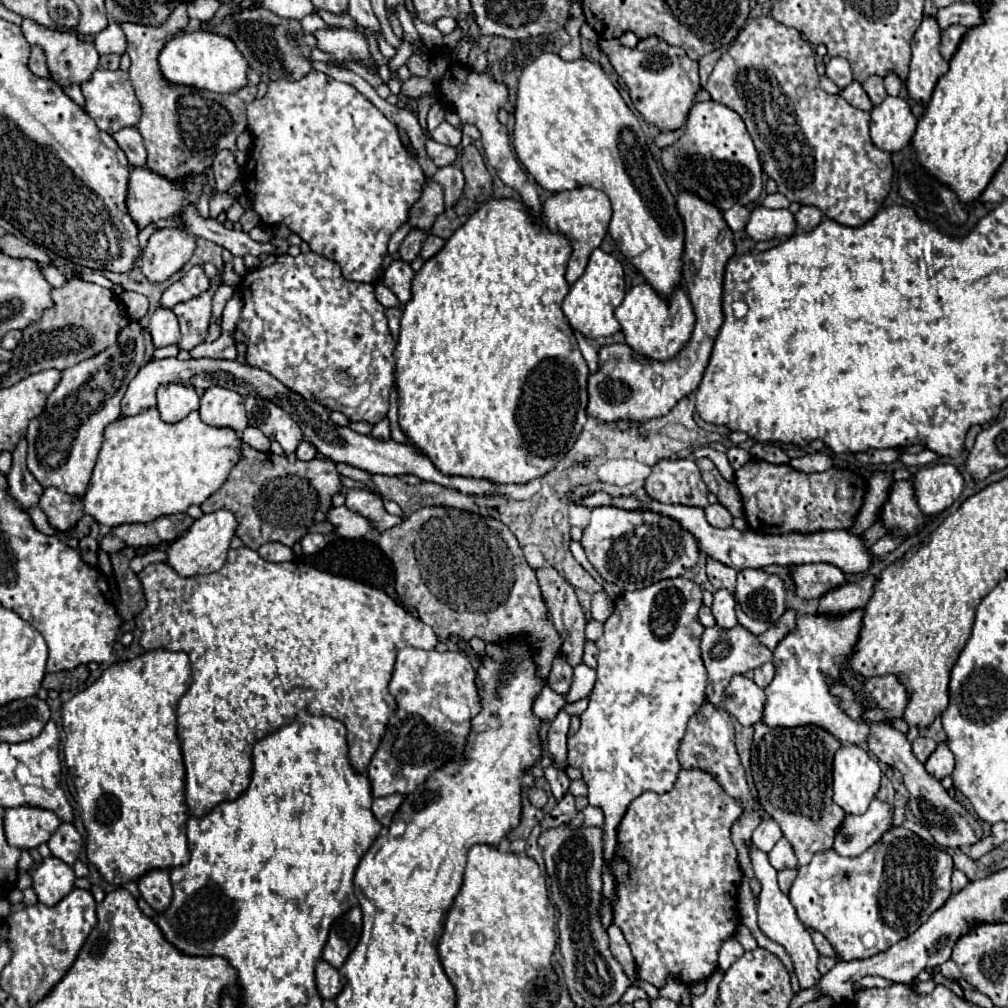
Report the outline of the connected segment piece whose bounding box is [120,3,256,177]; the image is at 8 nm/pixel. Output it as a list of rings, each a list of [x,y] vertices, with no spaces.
[[[186,5],[176,7],[168,19],[158,25],[142,25],[142,23],[120,23],[126,39],[130,55],[130,81],[136,89],[136,97],[142,105],[142,119],[136,125],[146,151],[148,151],[148,169],[156,169],[156,173],[164,173],[164,177],[184,177],[184,173],[204,173],[206,167],[212,165],[212,157],[220,149],[230,149],[236,159],[248,159],[246,153],[236,149],[236,137],[246,127],[246,105],[254,101],[256,87],[246,85],[236,93],[212,93],[198,91],[188,85],[168,83],[158,65],[158,55],[162,47],[176,37],[176,33],[188,25]]]

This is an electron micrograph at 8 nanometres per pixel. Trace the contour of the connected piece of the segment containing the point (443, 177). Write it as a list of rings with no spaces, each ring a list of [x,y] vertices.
[[[450,165],[450,167],[442,167],[434,173],[432,177],[436,183],[440,183],[444,187],[444,197],[446,197],[446,207],[454,207],[458,203],[458,199],[462,197],[462,189],[464,189],[464,175],[458,167]]]

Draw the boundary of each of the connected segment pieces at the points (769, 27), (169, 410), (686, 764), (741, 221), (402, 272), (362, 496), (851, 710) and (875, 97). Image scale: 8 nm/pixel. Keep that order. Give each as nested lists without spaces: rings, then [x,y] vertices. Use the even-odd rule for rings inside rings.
[[[760,15],[746,21],[736,43],[716,61],[704,89],[714,101],[740,113],[760,155],[762,169],[778,183],[778,191],[788,201],[816,205],[828,219],[848,227],[860,227],[876,215],[890,191],[894,171],[892,157],[870,141],[868,111],[856,109],[840,95],[828,95],[820,89],[814,49],[796,29],[774,21],[770,15]]]
[[[176,383],[160,385],[156,397],[160,417],[166,423],[182,421],[190,411],[196,411],[200,407],[200,399],[190,385],[176,385]]]
[[[704,703],[688,721],[688,729],[680,741],[678,747],[678,759],[682,769],[702,769],[706,773],[710,773],[720,785],[722,789],[734,797],[744,809],[750,809],[754,805],[754,799],[750,795],[750,789],[746,785],[744,779],[744,769],[742,763],[738,759],[736,753],[736,745],[734,745],[734,727],[730,721],[730,715],[720,709],[714,707],[710,703]]]
[[[736,203],[734,207],[730,207],[730,209],[724,213],[724,219],[726,219],[726,223],[728,223],[728,227],[730,227],[732,231],[742,231],[742,229],[746,227],[748,219],[750,219],[750,207]]]
[[[398,259],[398,261],[392,261],[388,265],[388,269],[384,271],[384,277],[382,277],[382,283],[396,293],[396,297],[400,299],[400,303],[408,303],[412,293],[410,293],[410,281],[414,277],[414,271],[410,267],[410,263]]]
[[[352,489],[346,495],[346,507],[358,515],[362,515],[364,519],[368,519],[368,523],[376,529],[376,531],[386,531],[394,525],[400,523],[400,517],[390,515],[384,505],[382,499],[378,495],[374,495],[368,489]]]
[[[832,685],[832,693],[836,697],[840,697],[840,703],[842,703],[842,709],[852,717],[852,719],[858,719],[860,713],[862,713],[862,705],[854,701],[854,695],[850,689],[842,687],[842,685]]]
[[[870,77],[862,87],[868,93],[872,105],[880,105],[884,101],[886,91],[884,91],[884,79],[882,77]]]

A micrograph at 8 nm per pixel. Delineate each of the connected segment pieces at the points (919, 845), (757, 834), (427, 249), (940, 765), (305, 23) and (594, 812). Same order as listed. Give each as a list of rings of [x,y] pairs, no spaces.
[[[890,827],[880,841],[860,857],[842,857],[834,849],[816,853],[806,867],[798,867],[798,877],[790,887],[788,899],[794,905],[798,919],[808,929],[822,933],[840,959],[866,959],[908,937],[908,933],[916,931],[936,909],[940,909],[940,905],[946,903],[950,897],[952,871],[954,863],[946,851],[930,845],[906,827]]]
[[[768,817],[768,819],[762,819],[760,825],[754,829],[752,833],[752,843],[758,847],[758,849],[764,849],[766,853],[772,849],[772,845],[776,845],[776,841],[782,837],[782,831],[780,831],[780,825]]]
[[[428,235],[428,239],[424,241],[424,245],[422,245],[422,251],[420,251],[420,255],[422,255],[422,259],[426,261],[426,259],[430,259],[432,255],[436,255],[440,249],[442,249],[442,245],[444,245],[444,239],[440,239],[438,235]]]
[[[938,743],[938,747],[934,749],[934,753],[928,757],[928,761],[924,763],[926,771],[932,773],[936,779],[942,779],[946,775],[952,773],[954,767],[954,753],[950,751],[948,743]]]
[[[308,15],[308,17],[304,17],[304,19],[300,21],[300,25],[302,25],[302,31],[304,31],[304,33],[314,33],[316,29],[328,27],[328,25],[324,25],[324,21],[322,21],[318,15]]]
[[[588,805],[588,807],[582,811],[582,815],[584,815],[584,825],[586,825],[586,827],[590,827],[590,825],[602,827],[602,825],[604,825],[604,813],[602,813],[600,809],[592,807],[592,805]]]

